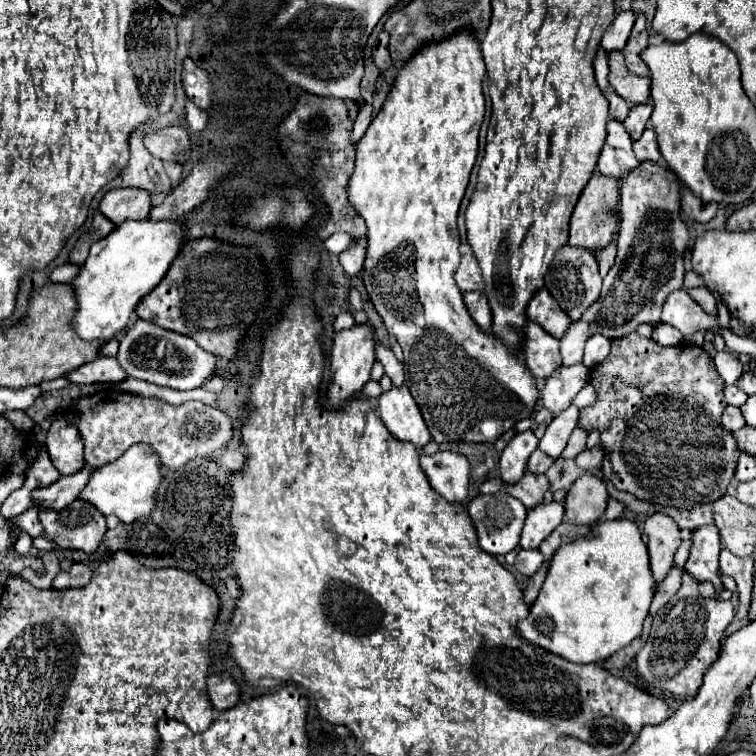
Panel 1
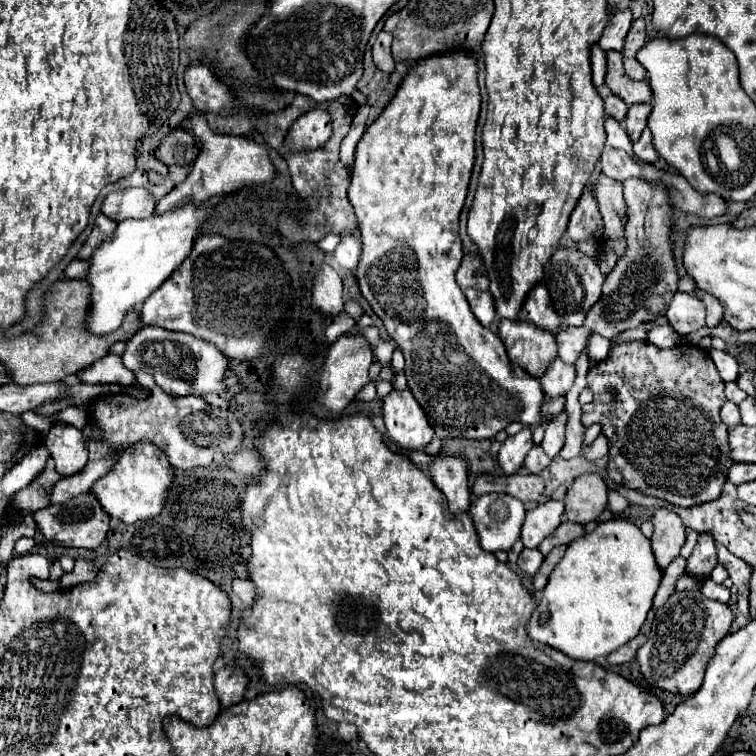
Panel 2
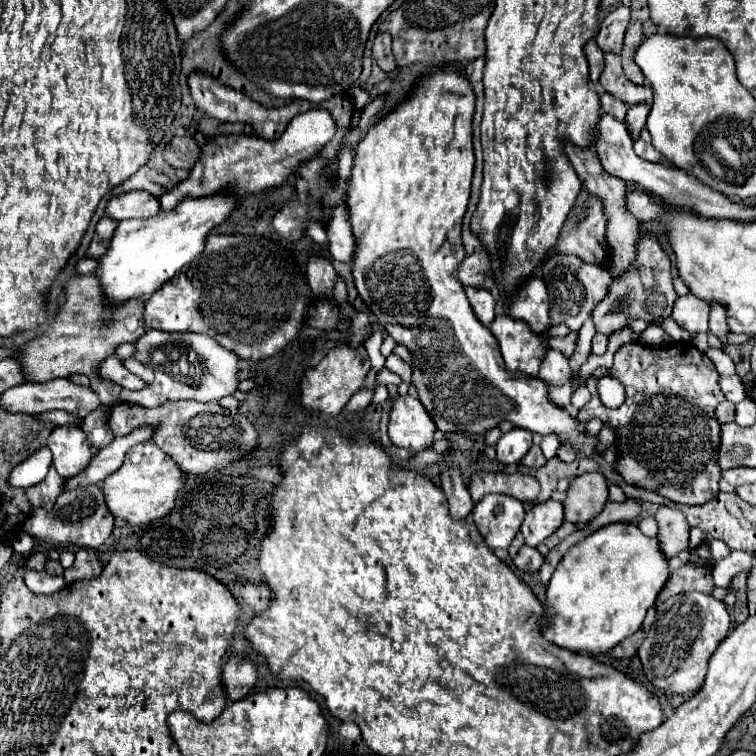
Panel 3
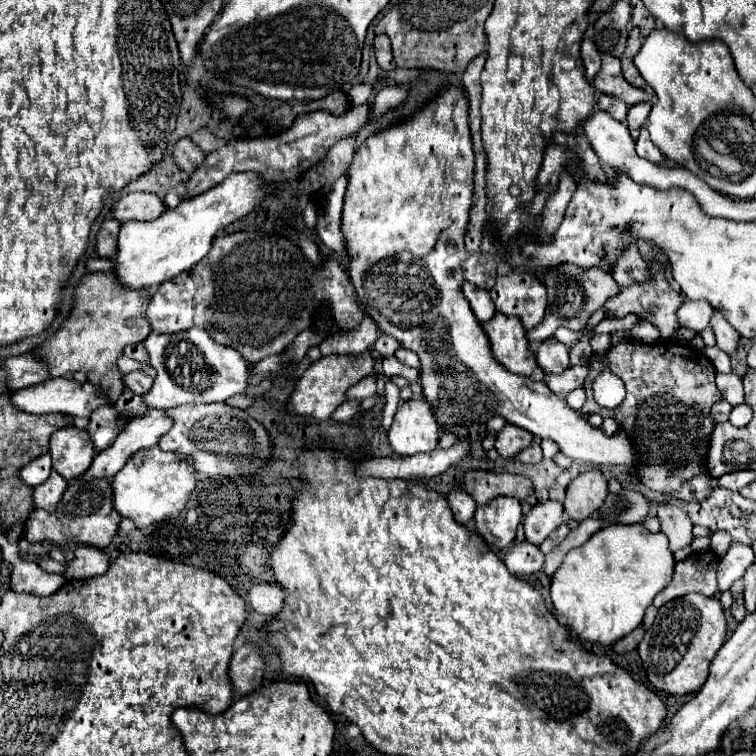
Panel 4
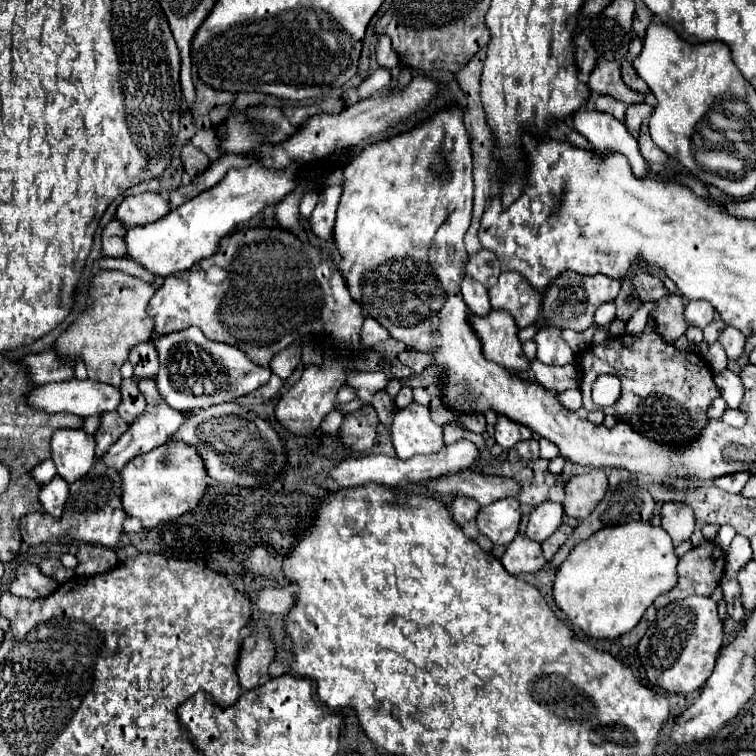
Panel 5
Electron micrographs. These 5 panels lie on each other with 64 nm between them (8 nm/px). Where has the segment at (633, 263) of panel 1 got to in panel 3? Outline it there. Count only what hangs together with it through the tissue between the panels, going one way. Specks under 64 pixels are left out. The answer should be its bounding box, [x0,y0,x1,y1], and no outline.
[548,238,678,356]

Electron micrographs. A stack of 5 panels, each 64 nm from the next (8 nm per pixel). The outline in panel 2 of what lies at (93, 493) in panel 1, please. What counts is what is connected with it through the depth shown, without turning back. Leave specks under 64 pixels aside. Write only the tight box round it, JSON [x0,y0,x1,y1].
[92,440,174,524]

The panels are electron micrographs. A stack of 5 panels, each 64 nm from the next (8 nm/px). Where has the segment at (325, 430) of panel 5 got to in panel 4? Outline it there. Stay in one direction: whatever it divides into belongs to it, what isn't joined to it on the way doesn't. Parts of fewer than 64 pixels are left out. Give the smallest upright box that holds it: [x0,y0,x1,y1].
[330,400,360,424]

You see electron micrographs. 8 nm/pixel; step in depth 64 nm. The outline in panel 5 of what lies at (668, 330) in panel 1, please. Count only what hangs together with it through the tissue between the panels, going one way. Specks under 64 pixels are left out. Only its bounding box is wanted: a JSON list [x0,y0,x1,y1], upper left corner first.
[626,301,656,334]

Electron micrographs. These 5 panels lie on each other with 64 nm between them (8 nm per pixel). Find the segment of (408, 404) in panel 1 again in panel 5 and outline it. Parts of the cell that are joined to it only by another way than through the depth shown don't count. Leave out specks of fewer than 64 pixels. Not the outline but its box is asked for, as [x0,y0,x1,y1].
[392,402,444,460]

